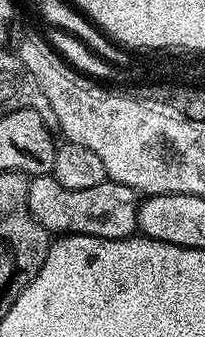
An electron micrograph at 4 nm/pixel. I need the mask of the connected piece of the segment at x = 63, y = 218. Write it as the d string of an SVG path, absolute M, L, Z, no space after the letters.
M51 175L30 177L27 203L29 214L51 235L78 233L84 237L123 241L138 232L139 194L123 183L108 179L95 187L83 187L83 191L71 191L71 187L63 187Z

